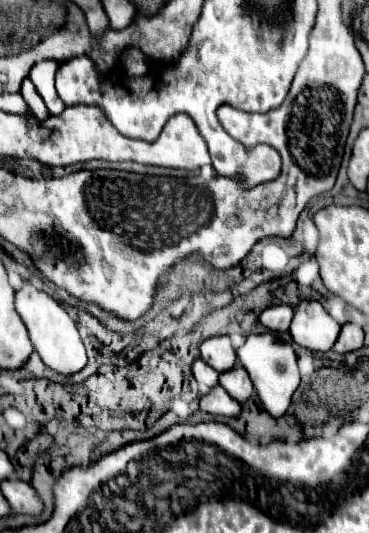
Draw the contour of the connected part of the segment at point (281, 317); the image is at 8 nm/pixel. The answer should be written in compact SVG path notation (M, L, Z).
M278 305L278 307L268 307L266 311L260 313L260 323L270 329L270 331L288 331L290 323L294 317L294 307L288 305Z

